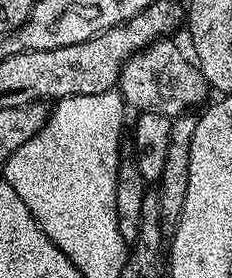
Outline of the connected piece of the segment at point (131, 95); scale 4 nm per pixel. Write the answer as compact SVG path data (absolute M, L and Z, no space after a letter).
M161 38L153 41L147 48L133 53L121 68L117 87L121 96L130 108L140 112L166 114L170 119L196 108L209 95L205 76L196 64L189 60L172 38Z

